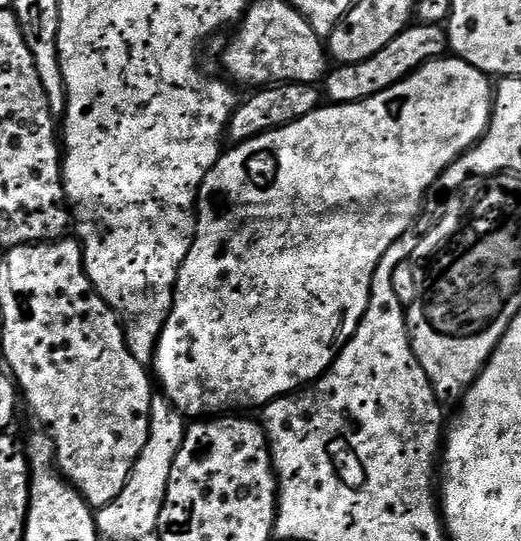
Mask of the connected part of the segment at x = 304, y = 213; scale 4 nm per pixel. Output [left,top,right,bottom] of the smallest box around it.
[154,56,494,420]

